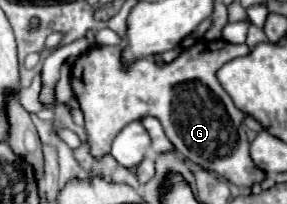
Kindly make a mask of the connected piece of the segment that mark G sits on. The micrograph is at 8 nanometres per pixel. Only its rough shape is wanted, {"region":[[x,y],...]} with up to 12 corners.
{"region":[[247,44],[159,68],[95,46],[71,68],[95,156],[151,114],[193,164],[251,188],[247,114],[217,80]]}

